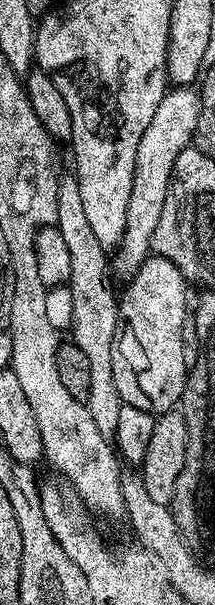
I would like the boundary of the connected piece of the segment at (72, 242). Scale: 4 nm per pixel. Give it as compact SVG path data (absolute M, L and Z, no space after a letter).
M73 174L63 175L58 182L58 193L56 194L56 226L60 230L60 235L64 238L64 243L68 246L68 254L72 258L72 270L68 287L72 290L72 316L73 325L72 342L88 354L88 362L92 373L92 386L88 390L88 398L84 401L87 410L92 414L92 422L96 422L96 427L100 434L107 438L113 437L116 430L116 418L120 418L120 410L124 403L123 393L118 391L118 381L114 379L114 367L112 366L112 354L114 353L114 342L118 334L118 301L119 297L114 296L114 288L110 285L112 281L112 268L108 263L108 250L100 246L96 239L96 233L92 230L91 223L84 211L84 202L80 199L80 186L78 177Z

